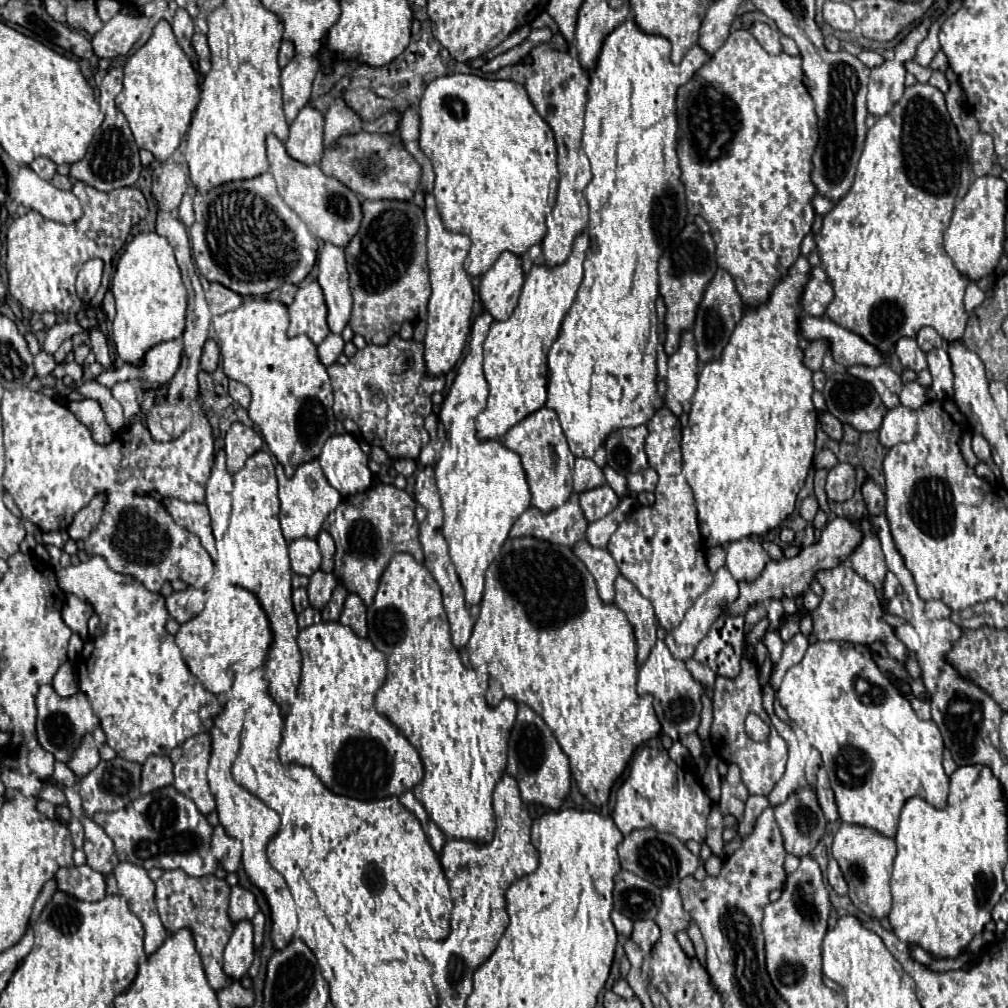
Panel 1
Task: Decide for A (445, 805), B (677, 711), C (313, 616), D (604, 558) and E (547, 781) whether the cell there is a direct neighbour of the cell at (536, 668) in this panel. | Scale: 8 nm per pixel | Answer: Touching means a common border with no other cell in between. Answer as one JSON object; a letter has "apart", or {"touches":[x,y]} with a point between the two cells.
{"A":{"touches":[499,702]},"B":{"touches":[650,696]},"C":"apart","D":{"touches":[592,576]},"E":{"touches":[554,738]}}

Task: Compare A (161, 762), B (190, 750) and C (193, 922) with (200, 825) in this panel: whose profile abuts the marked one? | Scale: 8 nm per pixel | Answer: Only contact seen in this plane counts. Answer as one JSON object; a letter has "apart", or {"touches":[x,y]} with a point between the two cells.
{"A":{"touches":[156,789]},"B":{"touches":[190,800]},"C":{"touches":[187,874]}}

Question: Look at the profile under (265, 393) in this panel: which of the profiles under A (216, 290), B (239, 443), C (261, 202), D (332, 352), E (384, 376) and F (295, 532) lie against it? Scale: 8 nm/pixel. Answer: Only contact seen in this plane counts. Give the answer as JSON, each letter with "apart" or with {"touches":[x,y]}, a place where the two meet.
{"A":{"touches":[229,310]},"B":{"touches":[259,433]},"C":{"touches":[255,297]},"D":{"touches":[318,358]},"E":{"touches":[331,393]},"F":{"touches":[296,467]}}

